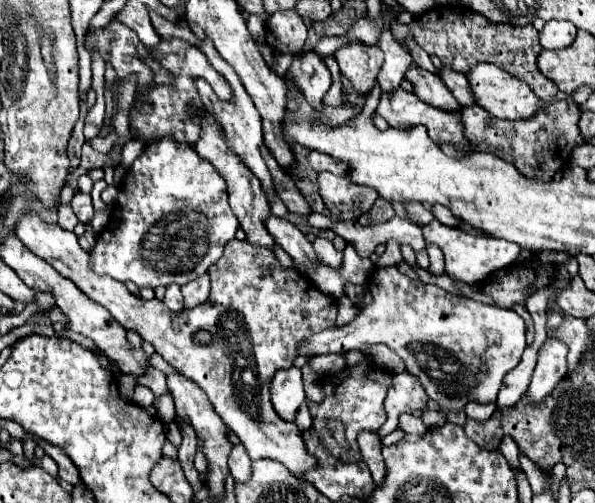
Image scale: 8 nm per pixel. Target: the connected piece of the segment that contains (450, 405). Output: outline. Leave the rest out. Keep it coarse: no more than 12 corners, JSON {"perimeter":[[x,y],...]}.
{"perimeter":[[373,269],[373,303],[301,357],[383,343],[445,417],[497,401],[513,309]]}

